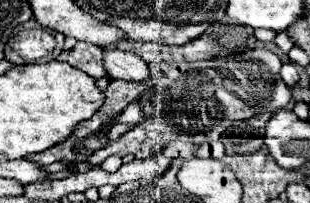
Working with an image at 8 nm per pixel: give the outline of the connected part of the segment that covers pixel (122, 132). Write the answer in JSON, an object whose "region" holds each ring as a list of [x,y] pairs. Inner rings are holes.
{"region":[[[253,48],[253,50],[245,50],[241,54],[235,54],[231,58],[225,58],[231,62],[231,80],[237,82],[219,82],[219,60],[205,60],[205,62],[151,62],[149,64],[149,80],[145,82],[125,82],[125,80],[111,80],[109,88],[105,90],[105,104],[103,108],[87,122],[83,122],[65,142],[39,152],[39,154],[31,154],[27,156],[27,160],[43,166],[43,164],[51,164],[51,162],[67,162],[67,164],[79,164],[79,162],[89,162],[89,164],[101,164],[105,158],[117,154],[117,156],[125,156],[125,154],[133,154],[137,158],[147,158],[155,152],[161,152],[169,140],[183,140],[183,142],[191,142],[191,144],[205,144],[205,142],[213,142],[219,140],[219,136],[227,130],[227,126],[233,120],[245,120],[251,118],[255,114],[273,114],[279,108],[285,108],[291,100],[291,90],[287,88],[287,84],[283,84],[279,72],[281,72],[281,60],[279,56],[275,56],[269,50],[263,48]],[[151,74],[161,74],[157,80],[151,82]],[[131,102],[147,102],[147,110],[151,110],[147,116],[143,116],[141,122],[137,124],[121,124],[119,116],[121,112],[131,104]]]}

